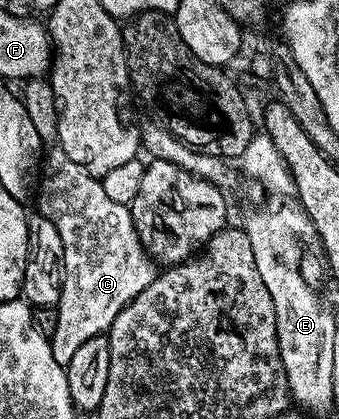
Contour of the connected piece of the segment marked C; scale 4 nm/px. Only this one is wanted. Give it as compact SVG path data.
M59 148L44 155L35 210L55 224L63 239L65 268L61 298L56 304L57 323L51 335L51 352L57 363L64 367L91 336L105 334L115 316L119 316L119 312L153 282L154 263L137 234L132 209L115 204L115 200L103 192L100 178L93 178Z

